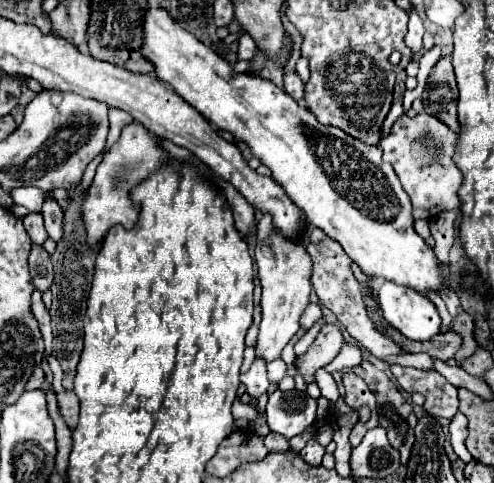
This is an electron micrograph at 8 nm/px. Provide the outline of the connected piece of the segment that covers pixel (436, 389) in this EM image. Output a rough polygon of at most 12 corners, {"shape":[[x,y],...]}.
{"shape":[[389,368],[405,392],[425,396],[425,412],[457,414],[457,388],[437,370]]}

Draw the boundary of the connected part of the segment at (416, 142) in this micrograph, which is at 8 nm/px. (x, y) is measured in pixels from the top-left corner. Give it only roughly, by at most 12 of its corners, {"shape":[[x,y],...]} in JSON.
{"shape":[[403,114],[381,140],[413,218],[459,206],[459,134]]}

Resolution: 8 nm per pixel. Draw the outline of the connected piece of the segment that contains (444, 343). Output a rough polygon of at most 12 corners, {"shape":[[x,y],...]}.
{"shape":[[387,330],[407,352],[425,352],[441,360],[455,356],[463,338],[457,332],[437,334],[427,342],[413,342]]}

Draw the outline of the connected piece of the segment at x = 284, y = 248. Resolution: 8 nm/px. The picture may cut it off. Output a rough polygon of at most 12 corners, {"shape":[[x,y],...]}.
{"shape":[[269,214],[255,240],[263,320],[255,354],[271,362],[299,330],[311,264]]}

